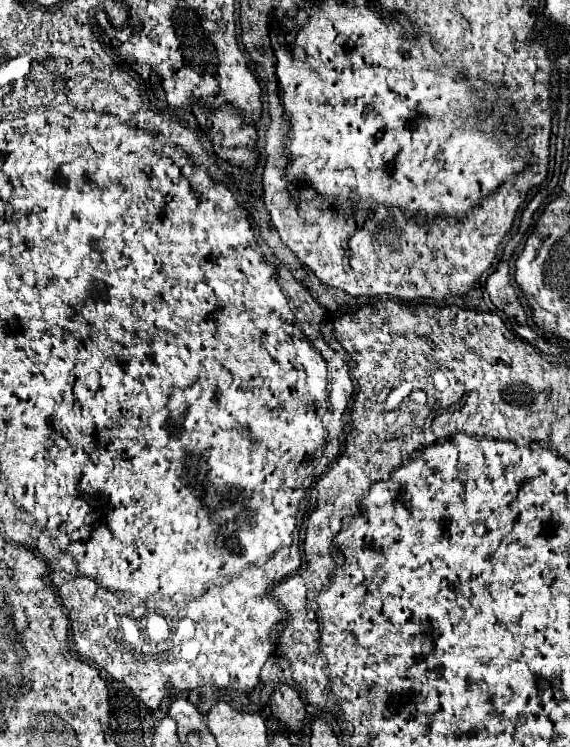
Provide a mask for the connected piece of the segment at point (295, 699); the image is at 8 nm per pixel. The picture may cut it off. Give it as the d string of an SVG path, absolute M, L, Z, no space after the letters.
M278 685L270 697L270 707L272 707L274 717L280 719L280 723L288 725L292 731L302 729L306 711L304 711L304 703L294 687Z

